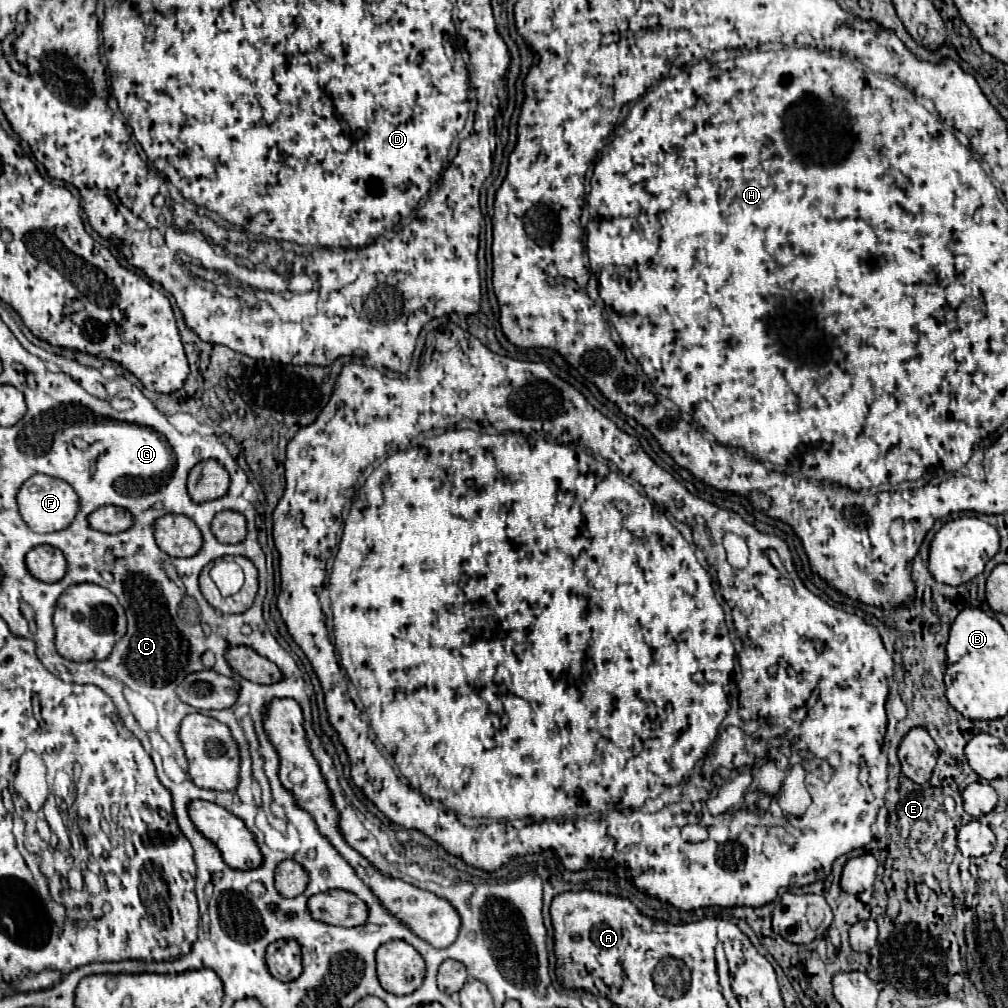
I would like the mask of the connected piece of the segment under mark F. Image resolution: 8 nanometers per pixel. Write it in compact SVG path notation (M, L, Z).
M35 474L27 478L17 492L17 504L19 504L21 518L33 532L57 532L67 528L73 522L73 516L77 514L79 508L75 490L65 480L47 474Z

